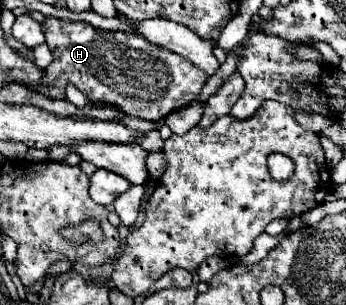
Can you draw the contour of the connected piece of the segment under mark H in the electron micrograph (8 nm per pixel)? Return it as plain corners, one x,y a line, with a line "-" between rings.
46,17
44,25
48,29
46,43
52,51
52,63
44,69
44,79
38,87
50,99
66,99
66,85
72,83
92,103
114,105
126,115
160,121
196,99
208,79
188,59
148,43
138,33
96,31
90,23
72,23
54,17

